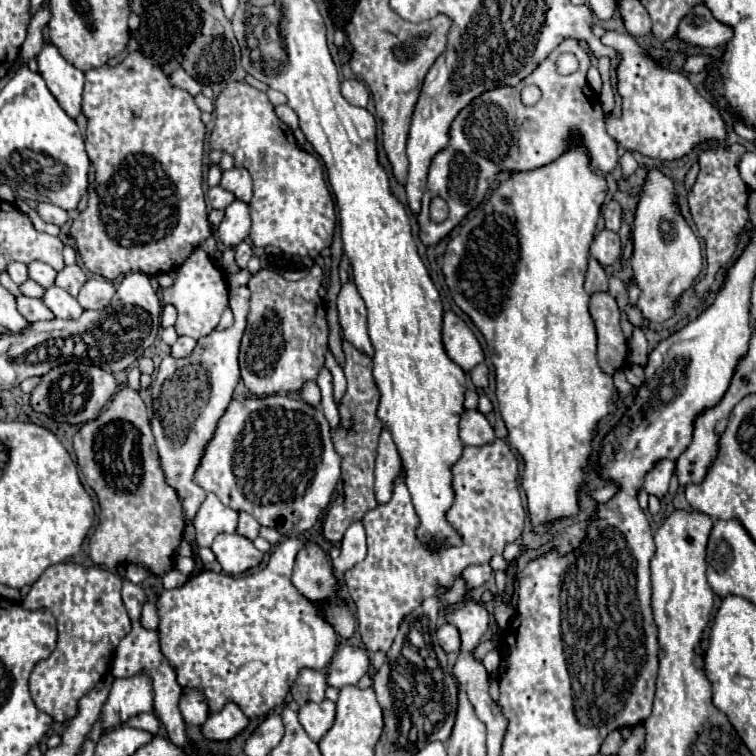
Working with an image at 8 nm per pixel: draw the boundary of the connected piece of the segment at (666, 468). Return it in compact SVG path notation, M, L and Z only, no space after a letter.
M670 460L658 462L658 464L646 474L644 490L646 490L648 494L652 494L652 496L662 498L662 496L668 492L668 484L670 484L672 472L674 472L674 462L670 462Z

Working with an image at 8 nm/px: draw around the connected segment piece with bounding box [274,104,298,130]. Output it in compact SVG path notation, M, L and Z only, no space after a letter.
M276 106L274 108L274 112L276 112L276 116L282 120L282 122L286 122L292 130L296 130L298 128L298 118L296 118L296 114L294 114L294 110L290 108L290 106Z

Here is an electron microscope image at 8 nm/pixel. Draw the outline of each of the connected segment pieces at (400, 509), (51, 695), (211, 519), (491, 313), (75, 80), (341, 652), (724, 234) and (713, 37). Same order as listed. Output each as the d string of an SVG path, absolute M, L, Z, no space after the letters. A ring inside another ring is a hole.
M496 438L492 444L464 446L462 458L450 470L452 470L454 502L446 512L446 520L460 534L460 538L462 538L460 546L446 546L442 540L422 542L418 538L416 528L420 524L420 518L412 506L412 498L410 498L410 492L404 482L404 470L400 470L400 476L394 482L390 502L380 504L378 508L370 510L362 518L362 524L368 534L368 556L364 562L358 562L350 570L346 570L344 582L346 582L350 598L356 604L356 618L358 618L358 630L360 630L362 642L372 652L390 650L402 620L414 608L418 608L420 602L424 602L426 598L432 598L432 596L440 596L444 590L450 590L452 584L456 582L456 578L464 572L464 568L472 566L472 564L488 564L492 556L504 552L504 546L508 542L520 540L520 536L522 536L526 512L522 506L518 480L516 480L518 478L518 460L504 440Z
M74 562L50 566L22 600L26 610L46 608L58 622L58 644L50 658L30 674L34 704L56 722L66 722L78 712L78 700L112 668L118 642L130 632L132 622L122 602L122 578L100 566L85 568ZM106 586L106 590L104 590Z
M208 494L194 518L194 528L198 546L212 546L218 534L236 532L238 512L224 506L214 494Z
M572 134L568 150L562 156L558 156L556 160L552 160L550 164L540 166L540 168L530 170L530 172L514 172L504 182L500 182L500 186L492 192L488 204L482 204L478 214L468 222L468 226L460 226L458 236L448 242L448 248L444 254L444 266L442 266L446 284L450 288L454 302L458 304L458 308L462 312L466 312L472 318L474 326L484 334L484 340L488 344L488 352L490 352L490 358L492 358L492 364L496 370L494 372L496 374L496 398L498 398L500 414L504 416L510 444L524 458L522 488L524 488L526 498L528 498L528 512L532 518L532 526L538 532L546 530L548 522L562 518L562 516L574 516L578 512L578 488L580 488L582 478L584 478L582 474L584 474L586 458L590 454L590 442L592 442L598 420L610 412L610 406L616 398L616 386L612 384L612 376L604 374L596 362L596 330L594 330L594 322L588 314L590 296L584 290L588 248L590 248L590 242L594 238L596 222L600 216L600 206L606 198L608 186L606 186L604 174L592 168L588 148L580 142L580 138L582 138L580 134Z
M46 44L38 54L38 72L46 80L48 90L54 94L62 110L76 120L82 114L82 90L84 90L84 72L68 64L60 52Z
M340 646L328 666L328 684L334 688L342 688L348 684L358 684L358 680L368 672L370 658L368 652L360 646Z
M730 144L720 150L706 150L700 154L700 174L694 184L694 188L688 192L688 202L690 202L690 212L692 218L698 226L700 236L706 242L706 274L694 284L694 292L698 298L704 298L708 288L712 286L718 270L726 264L736 254L738 240L742 230L750 222L750 212L748 212L748 186L744 184L738 162L748 150L742 144Z
M698 4L682 18L678 36L700 48L716 48L728 44L734 36L734 30L732 26L718 22L706 4Z

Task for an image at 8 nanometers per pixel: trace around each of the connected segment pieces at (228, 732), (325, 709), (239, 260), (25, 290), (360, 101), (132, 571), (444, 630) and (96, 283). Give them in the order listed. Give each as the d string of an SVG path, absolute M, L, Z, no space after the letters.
M226 704L222 712L210 714L208 720L202 724L202 734L206 740L232 740L248 726L248 718L242 714L242 710L236 704Z
M324 700L320 704L316 702L306 702L304 706L300 706L298 710L298 720L304 726L306 734L314 740L320 742L320 738L330 730L330 726L334 724L334 708L336 704L330 700Z
M240 242L240 244L234 248L234 252L236 252L236 264L238 264L240 268L244 268L244 266L248 264L250 256L254 254L254 250L252 250L252 244L250 244L250 242Z
M28 280L28 282L24 282L22 286L20 286L20 292L24 294L24 296L32 296L32 298L44 298L44 288L38 284L38 282L34 282L34 280Z
M344 80L342 82L342 96L352 104L352 106L366 106L370 100L370 92L364 82L360 80Z
M126 564L126 580L130 580L132 584L140 584L146 576L148 576L148 572L140 566L140 564Z
M444 624L438 628L438 642L444 652L458 652L460 650L460 634L452 624Z
M90 278L80 294L78 294L78 302L86 308L86 310L102 310L110 304L112 296L116 294L116 288L110 280L104 278Z

